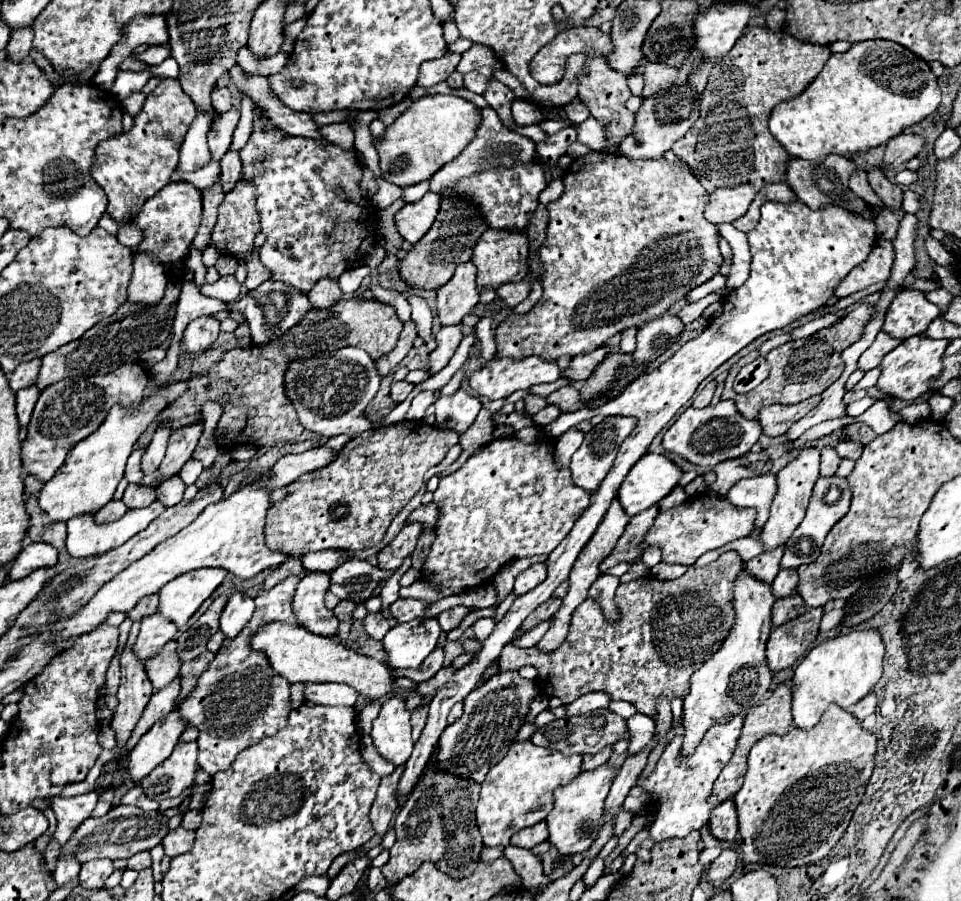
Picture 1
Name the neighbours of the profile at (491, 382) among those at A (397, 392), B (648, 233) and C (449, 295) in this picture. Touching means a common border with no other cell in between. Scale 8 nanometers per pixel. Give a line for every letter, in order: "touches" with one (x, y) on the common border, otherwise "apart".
A: apart
B: touches (525, 357)
C: apart

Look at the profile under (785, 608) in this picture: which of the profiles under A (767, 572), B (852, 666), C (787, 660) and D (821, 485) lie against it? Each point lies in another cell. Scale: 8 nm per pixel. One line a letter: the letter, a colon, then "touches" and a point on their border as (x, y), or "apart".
A: apart
B: apart
C: touches (791, 619)
D: apart

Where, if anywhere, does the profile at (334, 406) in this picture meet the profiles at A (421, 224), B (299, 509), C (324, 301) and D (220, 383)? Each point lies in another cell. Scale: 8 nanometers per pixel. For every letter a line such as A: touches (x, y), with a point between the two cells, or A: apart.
A: apart
B: touches (360, 433)
C: apart
D: touches (315, 355)

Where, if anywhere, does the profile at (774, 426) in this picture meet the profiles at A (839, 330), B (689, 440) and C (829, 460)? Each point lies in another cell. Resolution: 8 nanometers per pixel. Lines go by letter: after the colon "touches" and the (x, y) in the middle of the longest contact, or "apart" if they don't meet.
A: touches (786, 404)
B: touches (760, 424)
C: apart

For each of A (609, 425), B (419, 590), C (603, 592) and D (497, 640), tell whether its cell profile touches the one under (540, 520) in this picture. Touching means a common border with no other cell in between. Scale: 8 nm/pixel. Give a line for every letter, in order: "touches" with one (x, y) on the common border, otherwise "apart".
A: touches (577, 485)
B: touches (432, 585)
C: apart
D: touches (573, 525)

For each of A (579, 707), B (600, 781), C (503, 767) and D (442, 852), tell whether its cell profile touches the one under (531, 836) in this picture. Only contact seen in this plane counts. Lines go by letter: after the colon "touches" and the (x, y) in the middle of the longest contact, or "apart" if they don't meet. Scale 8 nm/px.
A: apart
B: touches (547, 829)
C: touches (525, 827)
D: apart

